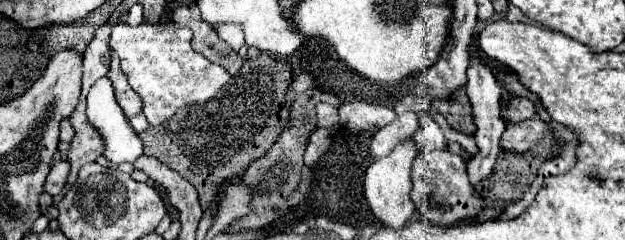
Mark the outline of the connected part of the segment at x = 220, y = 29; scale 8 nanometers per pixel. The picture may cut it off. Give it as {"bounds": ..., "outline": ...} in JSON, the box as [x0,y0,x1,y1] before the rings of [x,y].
{"bounds":[214,23,244,52],"outline":[[[220,23],[214,26],[218,36],[226,41],[226,43],[236,52],[244,45],[243,32],[238,29],[238,25],[230,25],[230,23]]]}

